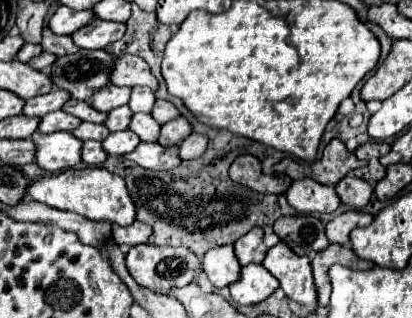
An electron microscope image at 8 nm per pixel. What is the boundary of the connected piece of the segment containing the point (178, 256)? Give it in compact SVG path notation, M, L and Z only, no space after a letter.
M139 244L139 246L133 246L127 254L127 270L133 276L133 280L139 286L149 288L157 294L171 294L173 288L193 284L197 280L197 266L199 266L199 258L181 246L171 248L171 246Z

